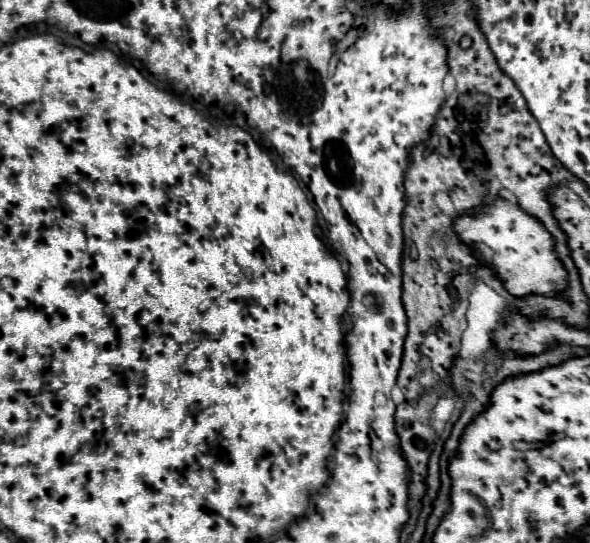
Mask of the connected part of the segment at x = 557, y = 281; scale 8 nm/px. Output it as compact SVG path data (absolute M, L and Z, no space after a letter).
M504 200L488 204L474 216L458 218L454 222L454 230L462 242L474 248L474 256L480 264L496 270L510 294L552 296L558 290L566 288L566 272L552 252L552 236L538 220L532 220L532 216L524 214L516 204Z

